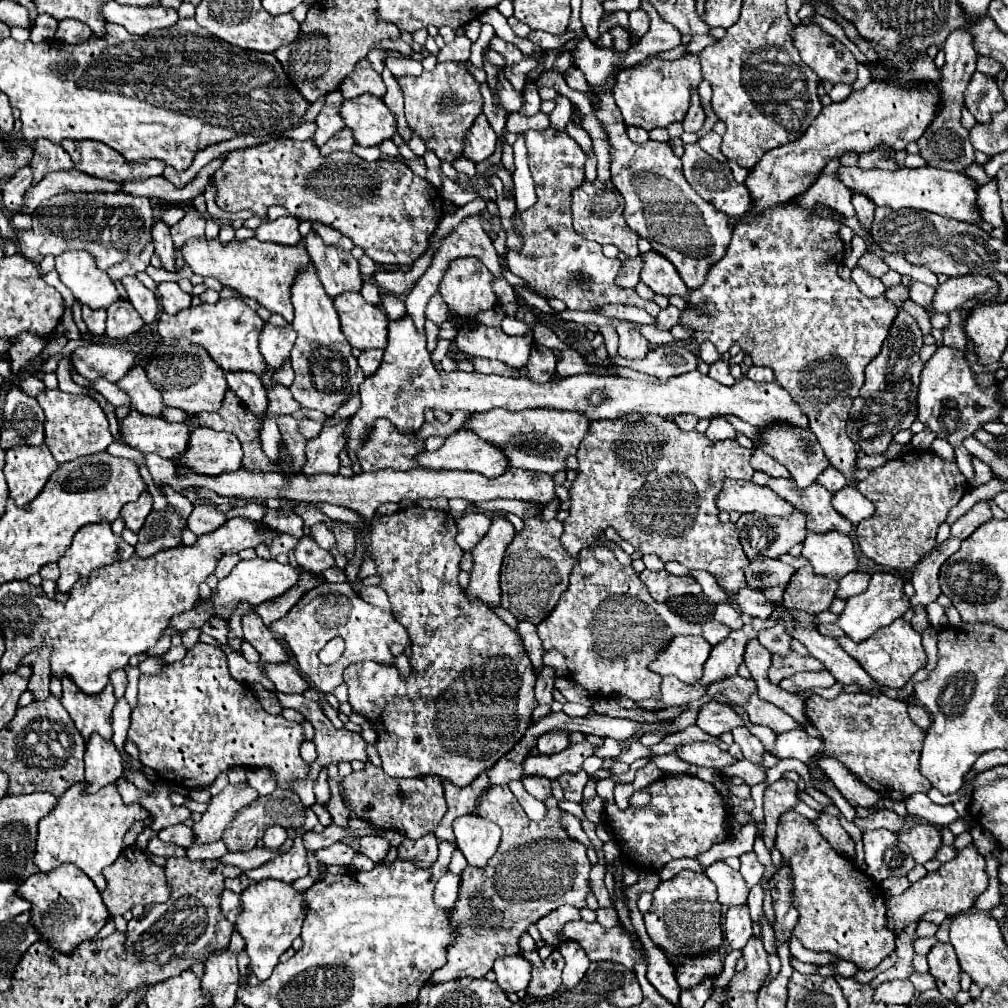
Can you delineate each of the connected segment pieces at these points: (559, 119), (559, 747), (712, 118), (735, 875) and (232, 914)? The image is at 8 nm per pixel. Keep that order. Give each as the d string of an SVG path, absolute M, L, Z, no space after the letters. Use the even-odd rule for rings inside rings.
M558 95L558 97L556 97L556 109L554 109L552 115L550 115L550 123L552 123L556 129L564 131L564 127L566 127L568 121L570 121L570 99L564 97L564 95Z
M546 733L538 739L538 751L552 755L552 753L560 753L568 747L568 733Z
M704 105L704 113L706 113L706 121L704 121L702 129L698 131L698 137L704 137L706 133L710 133L710 131L712 131L712 127L714 127L714 123L718 121L718 115L714 113L714 109L712 109L710 105Z
M718 861L710 867L706 867L704 873L716 885L717 899L724 907L746 905L750 889L746 889L746 883L738 871L730 869L724 861Z
M228 889L222 893L222 913L230 923L236 923L238 915L242 913L242 899L238 893L232 893Z

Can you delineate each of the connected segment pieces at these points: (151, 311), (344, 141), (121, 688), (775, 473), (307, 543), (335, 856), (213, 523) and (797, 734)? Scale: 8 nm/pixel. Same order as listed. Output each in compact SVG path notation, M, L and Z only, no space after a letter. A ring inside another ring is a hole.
M124 277L122 287L128 293L128 301L134 305L134 309L140 313L140 317L146 323L154 323L158 315L158 299L156 293L144 287L136 277Z
M342 129L338 131L334 137L330 137L322 147L320 147L320 153L326 157L334 151L352 151L354 147L354 139L352 139L352 131L350 129Z
M124 669L112 671L112 673L110 673L110 683L114 685L114 695L116 695L118 699L124 697L124 691L126 691L126 685L128 685L128 679L126 679Z
M754 449L750 465L754 467L754 471L762 471L762 473L766 473L770 477L790 477L786 467L782 467L780 463L770 459L770 455L766 455L762 449Z
M304 535L304 539L296 545L294 555L300 567L314 573L322 573L324 569L334 567L334 557L330 555L330 551L320 549L310 535Z
M334 843L332 847L316 851L318 863L326 863L326 865L348 867L352 863L352 857L354 857L354 849L350 845L346 845L346 843Z
M194 505L192 513L190 513L190 531L194 531L194 535L204 535L210 533L214 529L218 529L220 525L224 525L226 515L222 511L218 511L214 505Z
M788 731L776 737L776 745L772 749L772 755L778 759L790 757L806 763L814 753L820 749L822 741L810 737L806 731Z

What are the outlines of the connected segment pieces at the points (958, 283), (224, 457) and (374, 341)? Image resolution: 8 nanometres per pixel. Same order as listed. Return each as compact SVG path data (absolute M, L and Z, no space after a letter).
M962 275L962 277L950 277L946 283L942 283L934 295L934 303L926 307L928 315L936 313L950 313L958 307L962 307L966 301L970 301L974 295L988 291L990 287L998 285L994 279L984 275Z
M196 427L190 431L190 443L178 459L172 459L176 467L188 467L196 475L220 475L226 471L238 471L242 463L242 447L232 433Z
M342 293L334 299L334 307L340 315L342 333L352 347L360 351L386 349L388 317L380 305L364 301L360 293Z

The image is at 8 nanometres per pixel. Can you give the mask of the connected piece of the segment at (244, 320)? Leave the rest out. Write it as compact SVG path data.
M240 297L220 299L214 305L202 303L198 307L188 307L178 315L162 313L158 319L158 335L162 339L186 337L192 343L202 345L224 371L254 371L258 375L266 369L266 361L258 351L258 335L262 327L264 321Z

